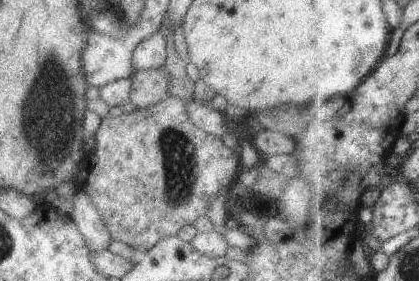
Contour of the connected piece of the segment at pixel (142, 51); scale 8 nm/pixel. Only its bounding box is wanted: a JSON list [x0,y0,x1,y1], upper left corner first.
[132,30,166,73]

